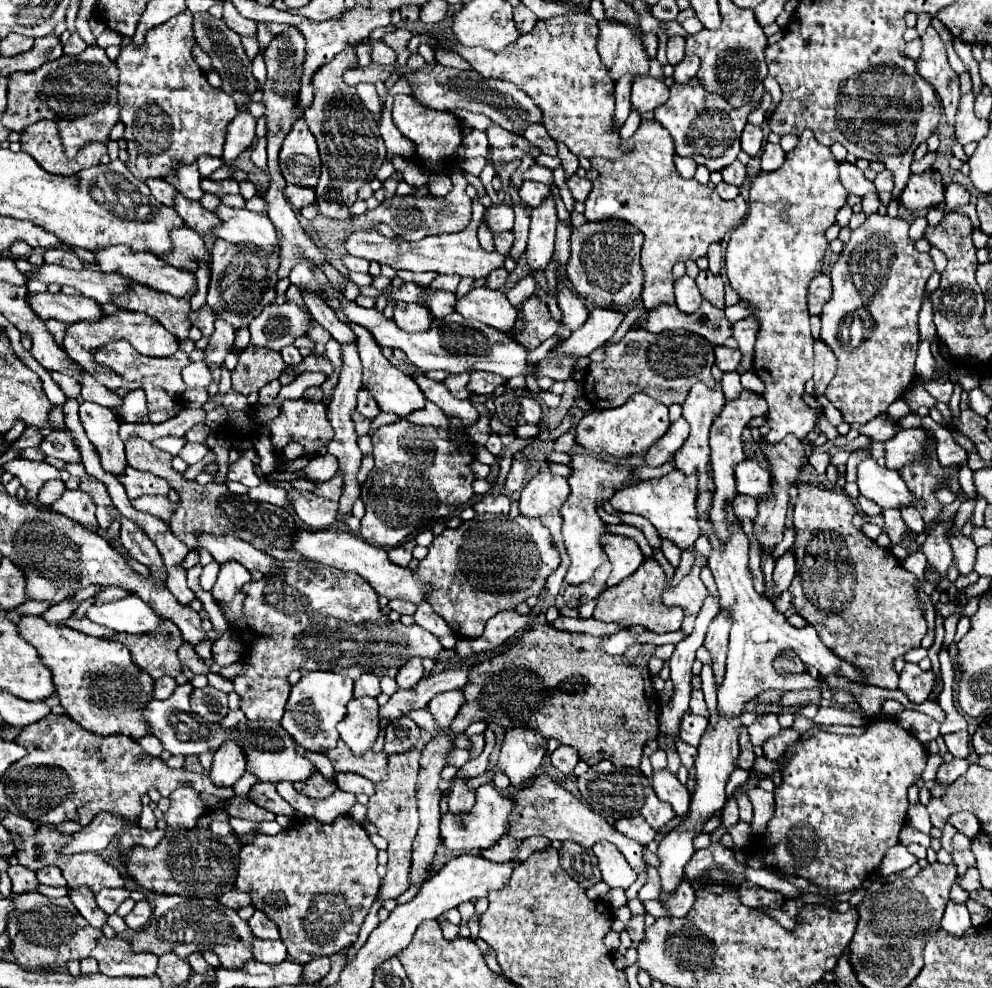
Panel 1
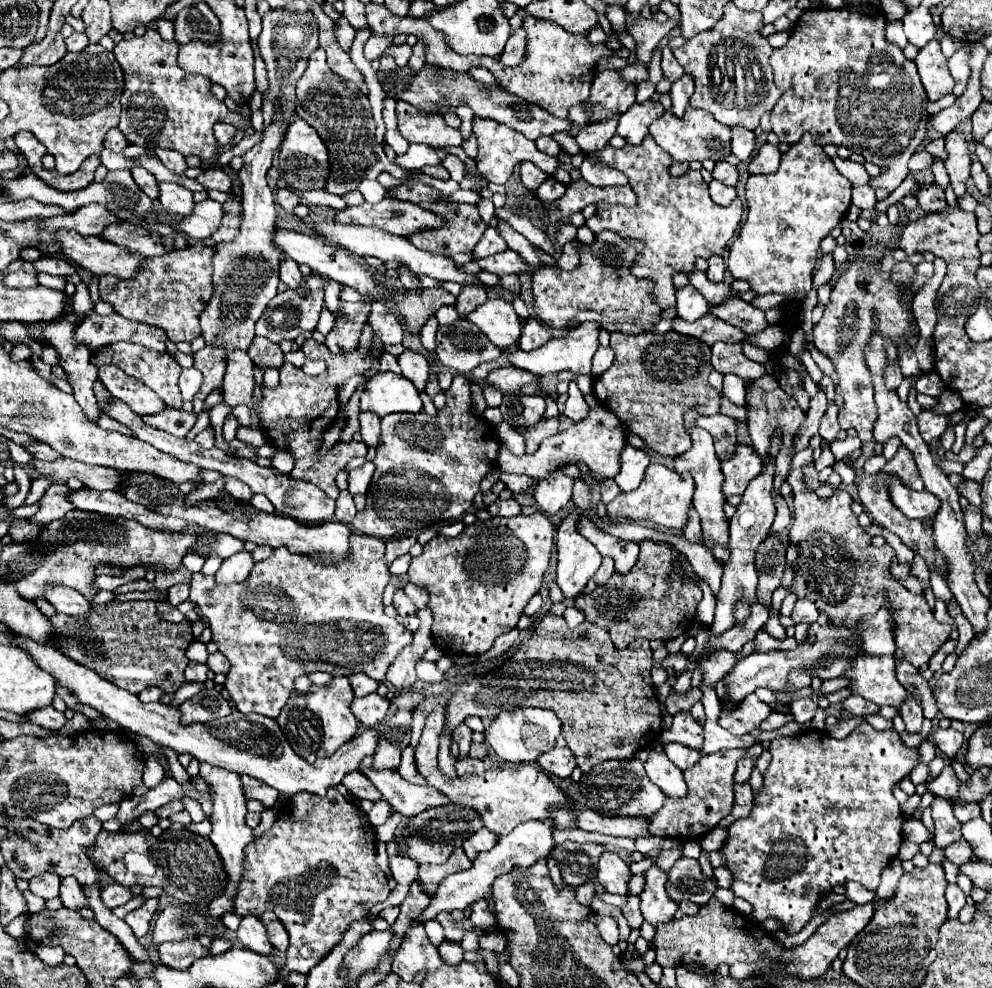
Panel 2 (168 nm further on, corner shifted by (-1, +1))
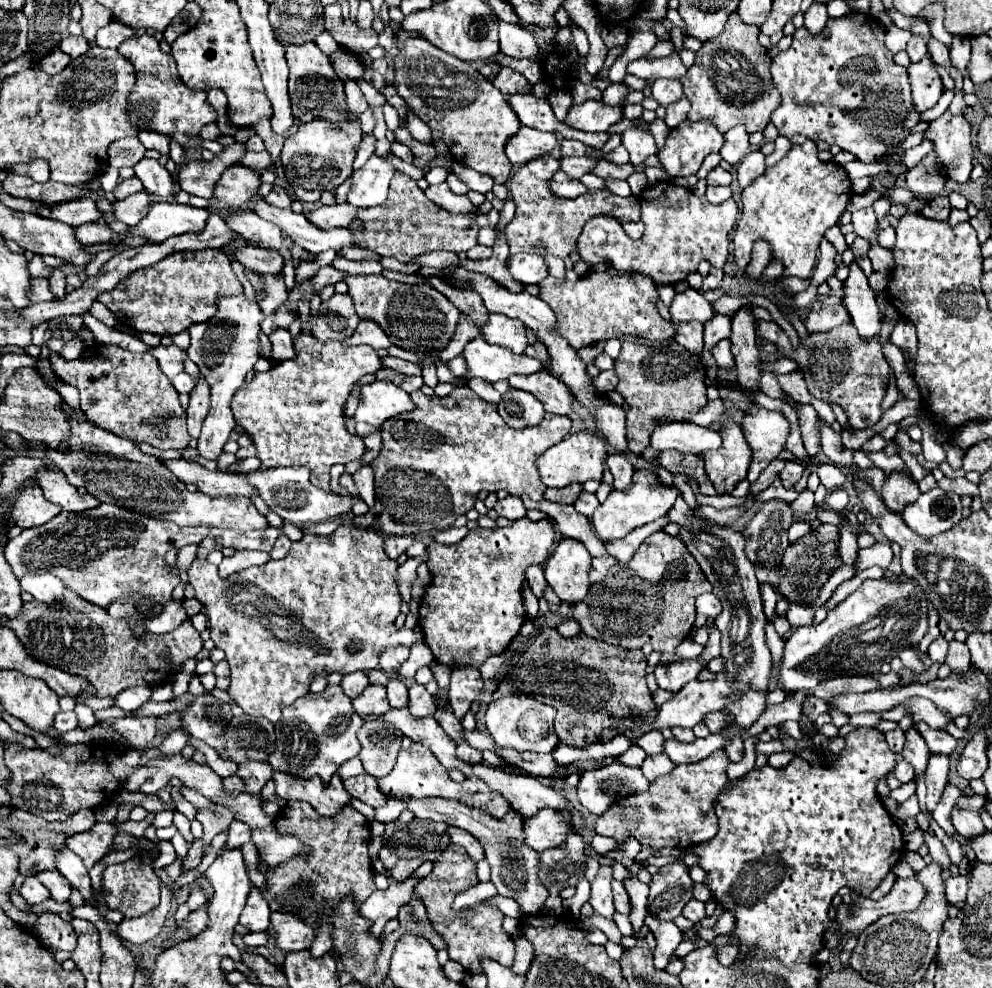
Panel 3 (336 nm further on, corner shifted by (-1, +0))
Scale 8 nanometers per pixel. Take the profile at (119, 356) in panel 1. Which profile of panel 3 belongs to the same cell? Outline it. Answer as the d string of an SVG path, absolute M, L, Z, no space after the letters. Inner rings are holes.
M92 345L84 349L84 353L74 359L66 361L58 353L52 353L50 357L54 373L68 385L74 385L80 391L80 409L84 415L100 425L102 429L124 437L134 443L148 443L156 449L184 449L188 447L190 435L186 429L186 411L182 409L178 401L178 391L170 385L168 377L162 373L158 361L148 353L130 353L114 345Z

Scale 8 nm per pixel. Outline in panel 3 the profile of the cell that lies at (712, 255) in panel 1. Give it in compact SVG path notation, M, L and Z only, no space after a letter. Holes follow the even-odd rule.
M710 269L710 273L708 273L708 277L704 277L704 283L702 283L702 291L710 291L710 289L716 289L718 285L720 285L720 281L722 281L722 269Z

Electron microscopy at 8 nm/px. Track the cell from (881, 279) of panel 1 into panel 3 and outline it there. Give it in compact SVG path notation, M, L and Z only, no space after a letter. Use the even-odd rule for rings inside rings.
M840 303L840 305L824 307L820 311L810 311L804 325L810 333L818 333L818 331L828 331L832 327L840 327L844 321L850 321L850 317L844 305Z

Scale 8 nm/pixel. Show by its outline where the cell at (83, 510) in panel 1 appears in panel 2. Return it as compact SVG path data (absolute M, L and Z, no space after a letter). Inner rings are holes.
M52 484L42 496L40 510L32 516L32 520L50 524L52 520L64 518L66 512L74 510L74 504L68 500L68 494L70 494L70 488L66 484Z

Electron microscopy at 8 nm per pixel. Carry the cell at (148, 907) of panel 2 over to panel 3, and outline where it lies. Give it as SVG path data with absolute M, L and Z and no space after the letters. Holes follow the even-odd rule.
M162 887L160 905L156 909L152 909L152 913L146 913L146 915L134 917L134 919L124 919L116 927L116 933L126 943L142 945L160 933L170 909L172 909L172 891L168 887Z

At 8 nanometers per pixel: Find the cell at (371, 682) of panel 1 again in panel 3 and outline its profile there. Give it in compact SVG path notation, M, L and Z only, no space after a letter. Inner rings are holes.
M356 671L356 673L348 673L344 675L340 687L344 689L344 693L350 697L350 699L356 699L360 695L360 691L364 691L368 685L368 677L362 673L362 671Z

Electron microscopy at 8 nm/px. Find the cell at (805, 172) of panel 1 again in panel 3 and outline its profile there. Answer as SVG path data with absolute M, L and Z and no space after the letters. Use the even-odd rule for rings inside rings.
M814 141L792 145L784 159L760 175L742 191L742 217L734 235L734 261L740 269L750 263L752 245L764 239L772 245L774 257L784 261L784 275L810 279L816 265L818 245L852 197L846 171L834 161L820 161Z

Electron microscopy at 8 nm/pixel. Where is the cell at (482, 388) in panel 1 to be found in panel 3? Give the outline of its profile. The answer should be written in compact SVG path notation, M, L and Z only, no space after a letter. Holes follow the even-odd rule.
M538 371L528 377L510 377L508 383L510 387L528 391L538 397L548 413L570 415L572 411L572 395L568 393L568 387L548 371Z

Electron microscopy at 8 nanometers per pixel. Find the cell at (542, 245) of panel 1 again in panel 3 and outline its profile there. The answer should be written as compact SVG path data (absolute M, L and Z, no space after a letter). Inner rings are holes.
M558 171L556 173L556 177L552 179L552 191L558 195L558 197L580 197L580 195L584 195L588 189L582 185L582 181L578 181L578 179L570 179L566 173L562 173L562 171Z

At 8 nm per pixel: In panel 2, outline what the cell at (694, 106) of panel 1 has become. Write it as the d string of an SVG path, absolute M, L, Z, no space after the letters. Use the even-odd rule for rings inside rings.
M692 106L686 108L682 118L674 116L670 110L664 112L650 124L650 134L656 140L656 144L660 148L664 148L678 162L692 162L692 160L722 162L732 154L732 150L730 150L732 128L716 122L716 118L712 114L708 114L706 110L696 110Z

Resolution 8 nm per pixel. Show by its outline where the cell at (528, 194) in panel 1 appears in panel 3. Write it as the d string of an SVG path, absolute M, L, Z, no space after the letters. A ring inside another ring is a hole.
M520 127L518 133L514 133L508 141L506 141L506 157L510 159L510 163L514 167L526 165L532 159L538 159L542 155L546 155L552 147L556 145L556 135L554 133L544 133L544 131L536 131L530 127Z

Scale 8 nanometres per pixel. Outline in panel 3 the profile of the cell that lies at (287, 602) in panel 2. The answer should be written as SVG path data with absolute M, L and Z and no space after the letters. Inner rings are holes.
M342 525L338 527L332 535L326 537L318 537L318 535L304 535L302 541L292 543L288 555L280 561L268 561L266 565L260 567L252 567L252 569L244 569L240 573L234 573L230 577L220 577L218 575L218 567L202 561L202 559L194 559L188 567L188 583L196 589L196 599L202 603L204 613L208 615L208 621L212 625L212 641L218 649L222 649L226 653L226 661L230 665L230 687L228 693L230 697L248 713L248 715L256 715L256 717L266 717L270 723L278 723L280 717L280 705L290 705L292 701L296 701L298 697L304 697L310 693L310 683L316 675L330 675L334 671L340 673L350 673L350 671L372 671L378 667L378 657L384 649L392 647L392 645L406 645L412 647L414 643L422 643L422 635L414 629L396 629L394 627L394 619L400 615L400 605L402 605L402 597L398 593L398 585L396 585L396 569L398 563L388 559L388 555L384 553L382 547L384 535L380 531L374 529L360 529L360 527L352 527L352 525Z

